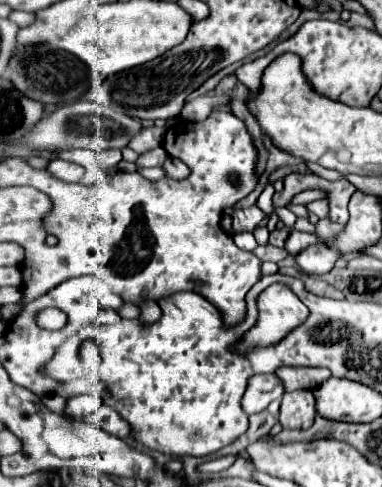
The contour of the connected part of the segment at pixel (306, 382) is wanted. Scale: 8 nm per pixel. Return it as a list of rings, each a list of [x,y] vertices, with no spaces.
[[[279,369],[277,377],[283,381],[285,391],[295,389],[315,389],[319,383],[323,383],[327,377],[331,377],[329,369]]]

